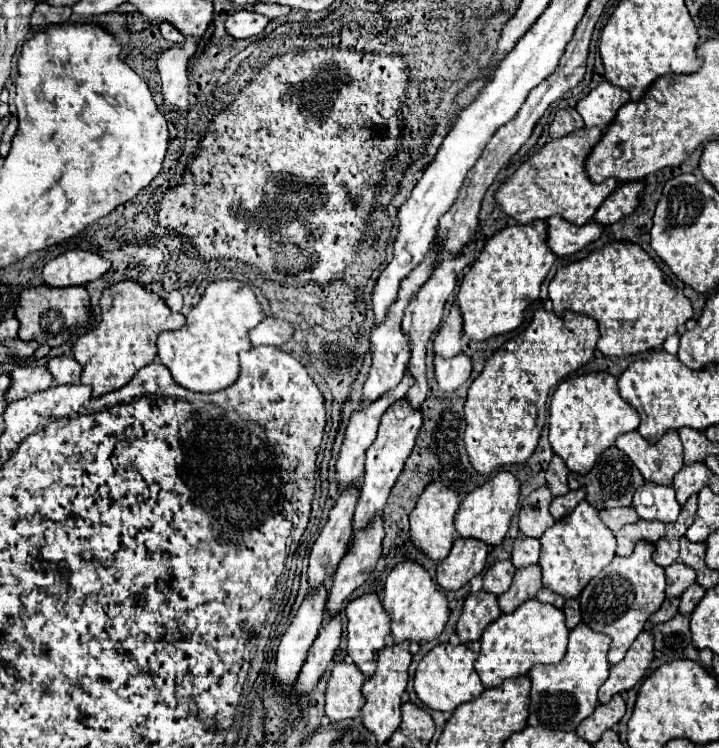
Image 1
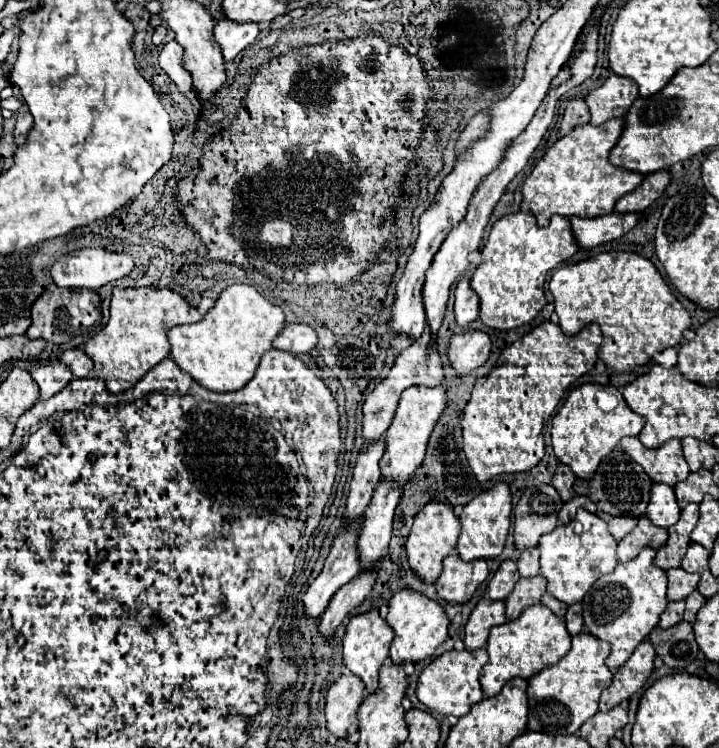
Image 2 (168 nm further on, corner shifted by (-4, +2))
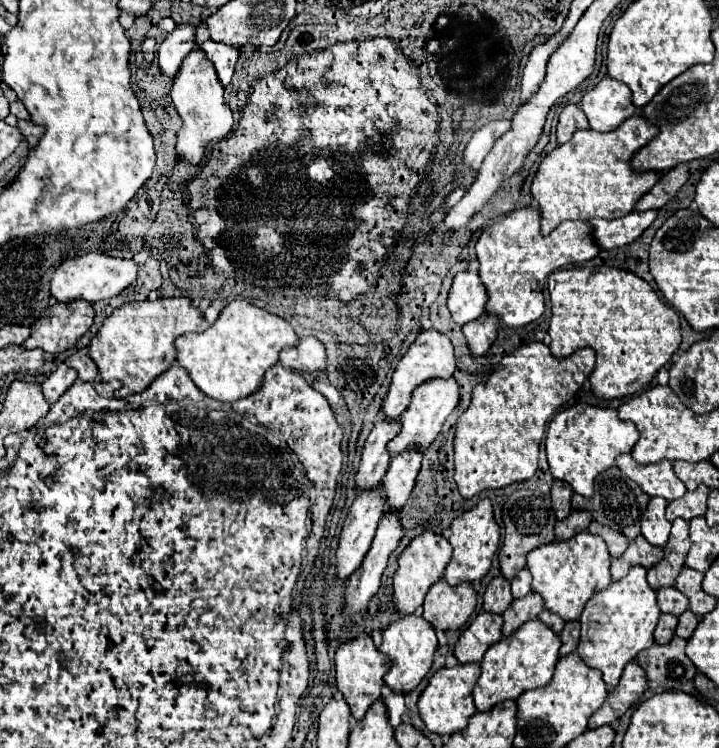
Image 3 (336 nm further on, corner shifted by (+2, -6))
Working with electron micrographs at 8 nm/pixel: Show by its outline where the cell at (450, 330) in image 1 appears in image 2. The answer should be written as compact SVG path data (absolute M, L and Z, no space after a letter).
M462 278L456 284L454 316L456 316L456 328L458 330L466 330L468 324L478 318L478 296L476 296L476 292L472 292L468 278Z

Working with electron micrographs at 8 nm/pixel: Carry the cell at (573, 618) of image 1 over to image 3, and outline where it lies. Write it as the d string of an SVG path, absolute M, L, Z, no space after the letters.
M568 622L560 634L562 640L562 648L560 648L560 656L568 656L576 650L578 642L580 642L580 624L578 622Z

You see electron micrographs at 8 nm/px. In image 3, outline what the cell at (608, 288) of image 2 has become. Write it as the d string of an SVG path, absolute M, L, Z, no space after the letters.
M598 266L598 268L562 268L550 274L550 300L552 300L552 320L548 334L552 338L550 350L556 358L566 358L580 348L594 348L596 366L590 374L592 392L602 400L626 398L642 392L652 378L664 368L672 354L680 348L680 318L668 308L652 286L632 272Z

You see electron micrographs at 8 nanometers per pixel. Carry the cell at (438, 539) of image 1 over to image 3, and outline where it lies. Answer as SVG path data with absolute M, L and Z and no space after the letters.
M432 530L422 532L420 536L416 536L410 542L410 546L400 554L398 570L394 574L394 598L392 598L392 604L396 608L396 614L408 616L408 614L414 614L414 610L418 606L422 606L424 596L430 590L430 586L436 584L442 578L442 574L446 570L446 564L450 562L450 556L452 556L450 542L446 538L442 538L440 534L434 534Z

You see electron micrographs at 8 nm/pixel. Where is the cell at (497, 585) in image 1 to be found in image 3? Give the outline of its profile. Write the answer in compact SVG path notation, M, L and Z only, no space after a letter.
M496 576L484 594L484 610L486 612L494 612L494 614L502 614L510 604L512 604L512 594L510 594L510 582L502 576Z

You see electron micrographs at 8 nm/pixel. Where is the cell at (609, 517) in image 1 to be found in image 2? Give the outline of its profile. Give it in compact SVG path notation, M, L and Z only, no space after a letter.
M598 512L598 516L602 520L606 520L608 524L608 530L610 534L616 538L616 540L622 540L628 532L632 532L632 528L638 524L638 518L636 516L608 516L604 512Z

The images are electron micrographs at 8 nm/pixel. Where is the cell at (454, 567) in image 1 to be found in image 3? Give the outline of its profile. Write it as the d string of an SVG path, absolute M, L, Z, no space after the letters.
M446 580L436 582L424 600L424 620L428 620L436 630L460 630L472 616L476 608L476 592L472 584L460 584L456 588L448 586Z

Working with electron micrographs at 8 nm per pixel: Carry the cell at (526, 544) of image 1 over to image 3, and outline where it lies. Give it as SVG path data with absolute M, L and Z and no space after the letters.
M522 568L522 570L518 572L518 576L512 580L512 596L514 596L514 598L526 596L526 594L530 592L530 580L532 580L532 576L530 576L528 568Z

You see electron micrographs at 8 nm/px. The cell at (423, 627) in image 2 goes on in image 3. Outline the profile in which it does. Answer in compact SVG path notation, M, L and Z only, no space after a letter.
M410 614L410 616L404 616L402 620L396 620L394 624L390 624L390 628L382 632L382 636L384 636L384 642L378 650L384 652L392 664L390 672L384 676L386 686L392 688L394 692L402 692L402 694L412 692L422 682L422 678L428 674L428 670L432 666L432 656L438 648L434 628L424 618Z

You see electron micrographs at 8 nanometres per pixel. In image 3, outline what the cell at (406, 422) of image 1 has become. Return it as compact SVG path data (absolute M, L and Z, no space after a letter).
M450 378L450 380L428 380L428 382L420 384L412 394L412 402L410 402L408 410L400 416L402 418L400 434L388 444L390 456L400 454L400 452L404 452L406 448L410 448L414 444L418 444L422 450L426 450L436 440L436 436L440 434L444 420L458 406L458 398L460 398L458 382L454 378Z

